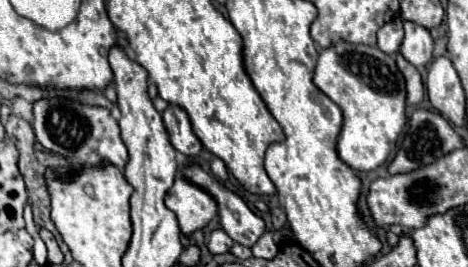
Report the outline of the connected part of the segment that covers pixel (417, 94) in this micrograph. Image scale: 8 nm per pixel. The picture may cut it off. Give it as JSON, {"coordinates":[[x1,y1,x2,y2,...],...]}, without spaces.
{"coordinates":[[400,53,396,55,396,63,398,63,398,69,402,71,402,75,406,77,406,89,408,89,408,103,410,105,416,105,422,101,424,97,424,85,422,85,422,75,420,71,408,63]]}

